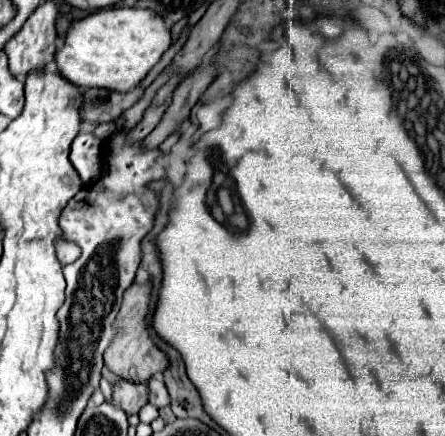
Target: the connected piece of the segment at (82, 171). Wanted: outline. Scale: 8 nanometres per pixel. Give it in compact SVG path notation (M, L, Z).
M91 130L81 132L71 144L71 164L77 170L83 184L93 184L101 176L103 164L103 146L101 140L95 138Z

